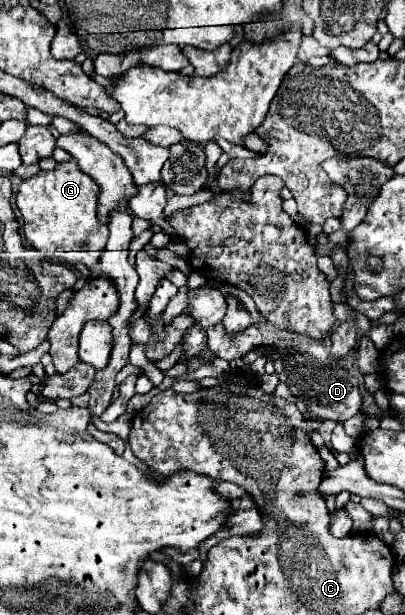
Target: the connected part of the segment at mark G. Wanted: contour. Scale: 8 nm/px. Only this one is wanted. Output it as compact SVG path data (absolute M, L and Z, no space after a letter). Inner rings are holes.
M74 158L68 162L56 164L54 170L40 170L38 174L22 180L22 184L18 186L18 192L16 192L16 206L22 212L24 234L26 234L28 242L36 250L44 250L50 256L56 250L66 250L66 252L104 250L106 240L108 240L108 224L98 218L98 194L100 194L100 186L96 186L96 182L78 168Z

